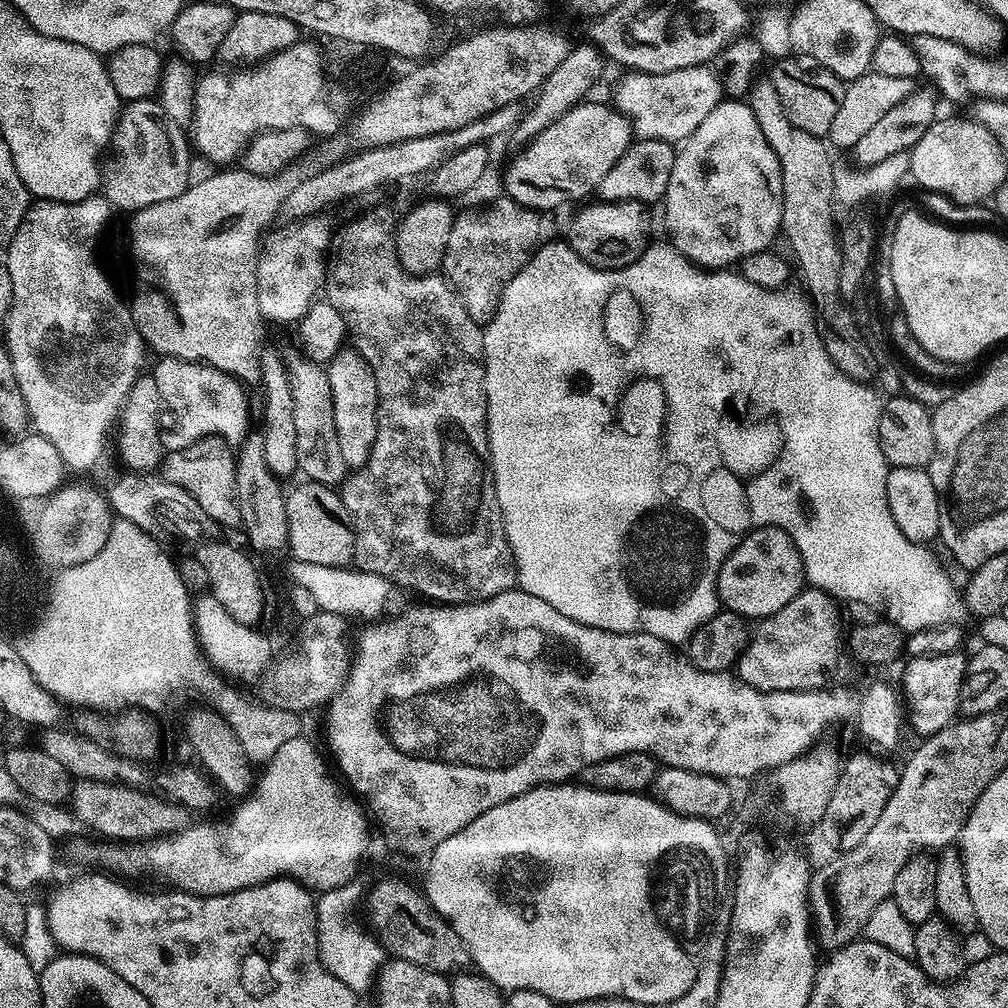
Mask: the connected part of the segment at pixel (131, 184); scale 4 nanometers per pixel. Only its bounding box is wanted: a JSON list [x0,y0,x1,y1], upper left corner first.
[100,99,190,214]

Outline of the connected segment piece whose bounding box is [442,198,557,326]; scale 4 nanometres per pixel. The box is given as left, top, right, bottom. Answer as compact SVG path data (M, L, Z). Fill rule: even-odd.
M503 198L488 204L485 208L468 208L465 212L457 211L450 226L450 242L446 242L446 254L442 265L442 275L456 291L458 299L466 306L466 314L474 322L486 326L498 310L498 302L506 286L530 262L530 258L544 244L553 243L556 236L556 220L548 212L539 212L528 204L519 204L517 200Z

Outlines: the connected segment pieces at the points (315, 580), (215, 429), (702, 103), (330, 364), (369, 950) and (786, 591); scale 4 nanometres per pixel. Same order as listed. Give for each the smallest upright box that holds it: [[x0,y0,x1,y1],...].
[[286,559,392,620],[154,356,249,449],[615,64,722,142],[326,346,378,470],[316,886,386,994],[716,528,806,618]]

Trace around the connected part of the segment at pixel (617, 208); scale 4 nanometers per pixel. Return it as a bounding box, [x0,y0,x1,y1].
[566,200,649,268]

